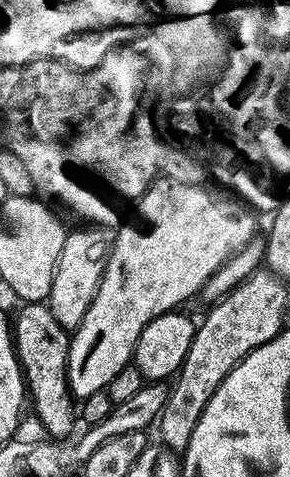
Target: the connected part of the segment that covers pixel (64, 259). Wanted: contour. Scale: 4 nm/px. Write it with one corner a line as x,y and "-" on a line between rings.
85,227
66,232
63,251
59,255
59,263
55,267
55,275
51,283
51,291
47,298
49,309
55,315
57,322
72,331
87,315
87,307
97,294
97,288
105,274
105,263
109,259
109,252
113,250
114,234
105,227

